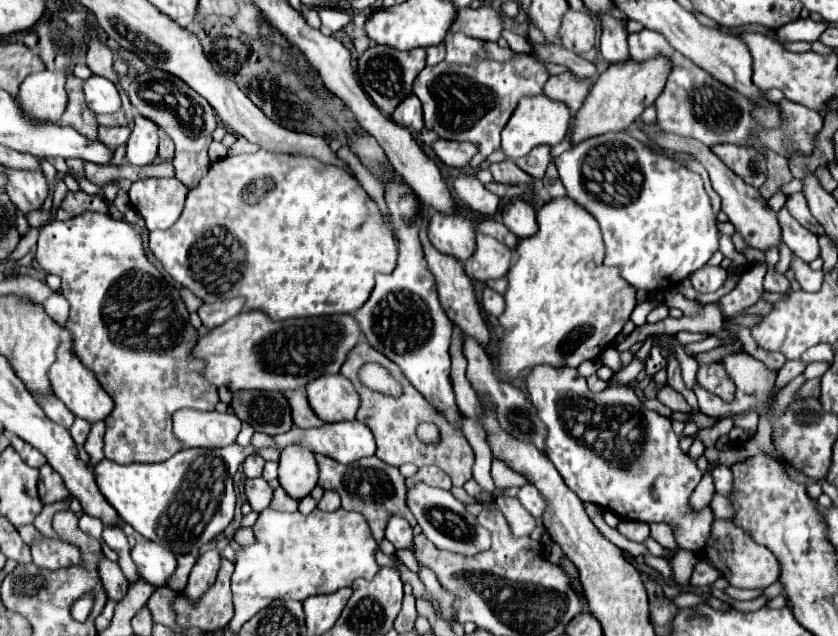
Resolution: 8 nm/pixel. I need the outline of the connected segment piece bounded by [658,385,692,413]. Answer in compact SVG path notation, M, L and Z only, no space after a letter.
M664 385L660 391L658 391L658 401L664 403L666 407L670 407L672 411L682 411L682 413L690 413L692 407L686 403L686 399L676 393L674 389L670 389L668 385Z

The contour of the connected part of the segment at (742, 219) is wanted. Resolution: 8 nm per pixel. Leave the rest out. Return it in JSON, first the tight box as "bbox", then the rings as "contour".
{"bbox":[636,119,780,249],"contour":[[[636,119],[636,127],[648,135],[650,141],[654,141],[658,147],[674,151],[674,153],[686,153],[690,155],[694,161],[702,163],[710,175],[712,187],[714,191],[720,195],[722,199],[722,211],[730,217],[730,223],[736,227],[736,231],[744,237],[744,241],[754,247],[754,249],[768,249],[768,247],[776,247],[780,243],[780,225],[776,221],[776,213],[770,209],[770,205],[762,199],[760,191],[754,187],[748,187],[738,175],[732,175],[732,171],[728,171],[728,167],[724,167],[724,161],[716,155],[712,155],[710,147],[706,147],[704,143],[692,139],[692,137],[682,137],[682,135],[672,135],[662,131],[662,127],[658,123],[644,123],[642,119]]]}

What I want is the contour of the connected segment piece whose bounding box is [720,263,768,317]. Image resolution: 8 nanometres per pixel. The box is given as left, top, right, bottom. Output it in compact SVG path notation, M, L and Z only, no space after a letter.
M752 263L746 267L738 285L728 295L724 295L720 299L720 307L722 307L724 317L734 317L736 313L754 305L760 299L760 295L764 291L762 281L764 281L766 271L768 271L766 263Z

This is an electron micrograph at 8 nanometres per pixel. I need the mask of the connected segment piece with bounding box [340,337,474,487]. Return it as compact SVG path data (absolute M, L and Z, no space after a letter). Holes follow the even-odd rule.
M360 337L358 345L348 353L348 359L344 361L340 373L344 377L348 377L356 391L360 393L360 409L356 413L356 419L360 419L364 425L370 427L370 431L374 433L374 439L376 439L376 457L382 459L384 463L392 465L392 467L400 467L404 463L414 463L416 467L424 467L424 465L436 465L440 467L442 471L446 471L452 479L452 485L456 487L462 487L470 477L472 477L472 463L474 463L474 453L472 453L472 447L468 445L466 437L462 435L460 429L452 427L426 399L422 399L422 395L408 383L408 379L402 375L400 367L396 363L392 363L386 355L382 355L380 351L376 351L364 337ZM366 363L378 363L382 365L384 369L388 369L388 373L402 385L402 395L398 397L392 397L392 395L384 395L380 391L372 391L368 389L366 385L360 383L358 379L358 371L362 365ZM420 423L434 423L438 425L438 431L440 431L440 439L436 443L422 443L416 435L416 427Z

